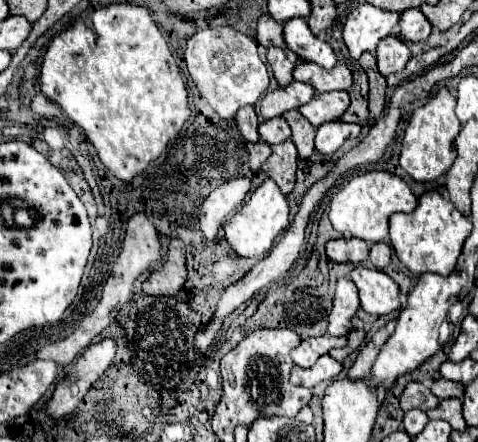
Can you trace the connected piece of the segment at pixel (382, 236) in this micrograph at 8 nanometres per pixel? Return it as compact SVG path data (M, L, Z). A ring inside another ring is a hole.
M367 172L355 176L345 188L341 188L329 204L329 220L337 232L345 238L361 238L369 244L389 240L389 216L393 212L413 212L417 198L409 186L395 174L389 172Z

